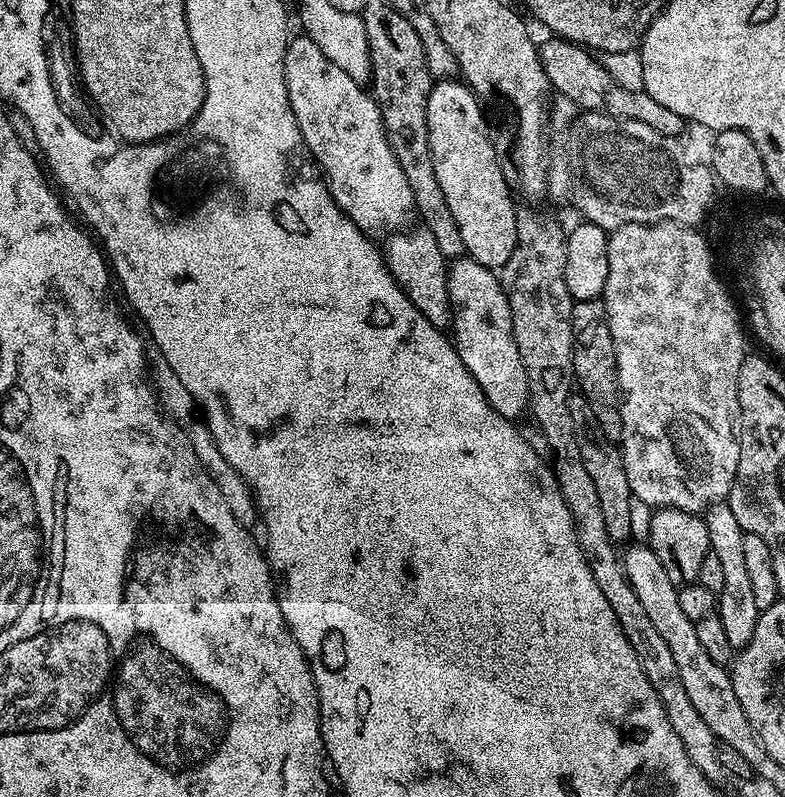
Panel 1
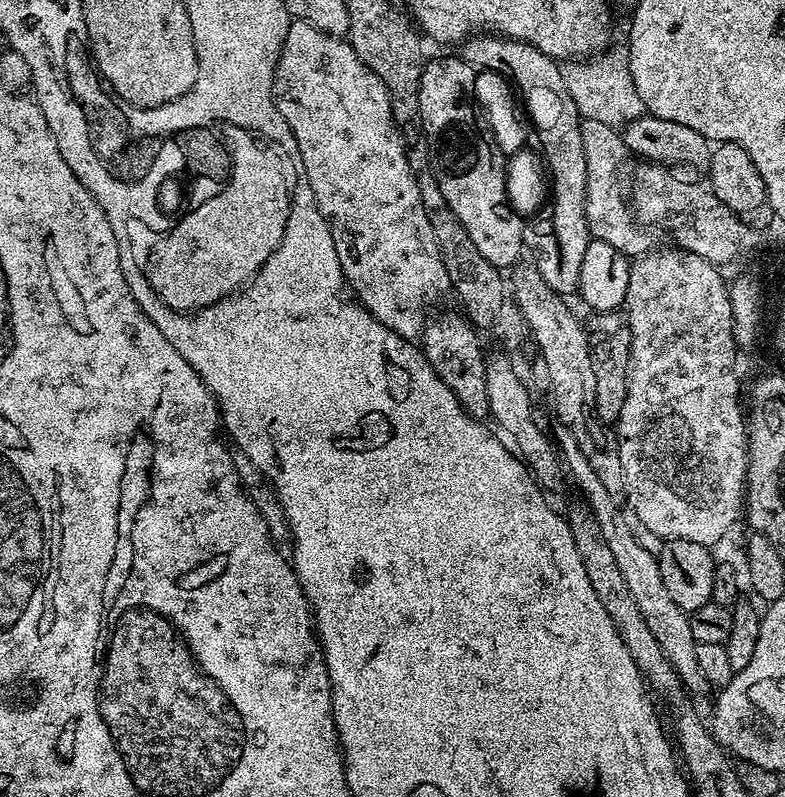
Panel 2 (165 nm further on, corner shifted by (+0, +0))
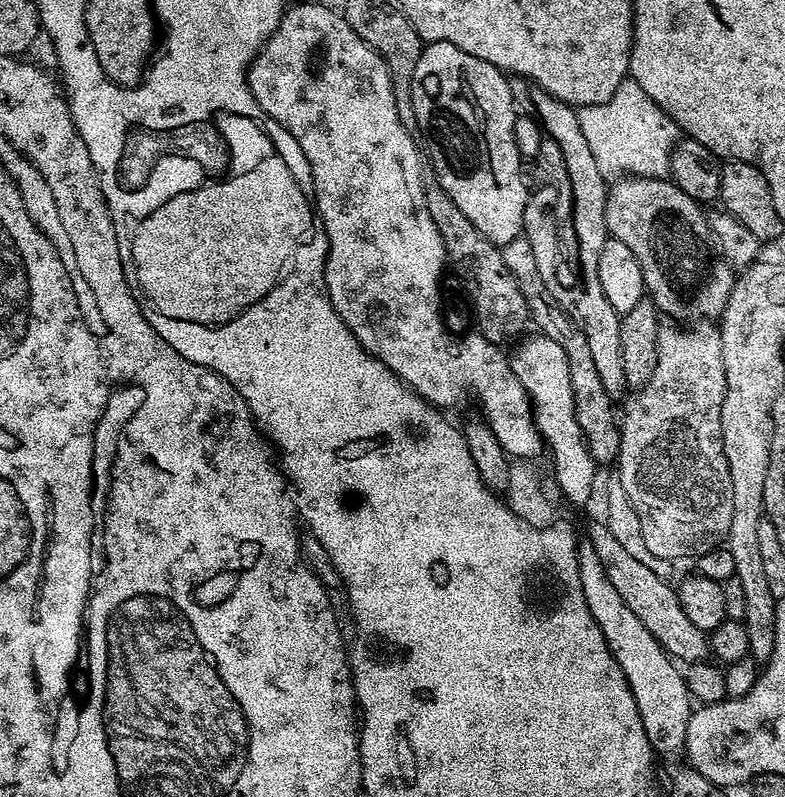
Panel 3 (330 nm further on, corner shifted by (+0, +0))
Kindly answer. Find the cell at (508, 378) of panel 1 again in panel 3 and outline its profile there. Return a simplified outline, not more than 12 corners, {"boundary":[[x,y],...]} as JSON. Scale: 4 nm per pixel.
{"boundary":[[603,519],[586,540],[622,602],[670,657],[700,662],[708,637],[679,591],[638,562]]}

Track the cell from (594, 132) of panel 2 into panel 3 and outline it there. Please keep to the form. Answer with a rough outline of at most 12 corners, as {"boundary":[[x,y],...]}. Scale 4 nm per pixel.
{"boundary":[[625,175],[606,226],[680,322],[682,284],[724,315],[737,273],[671,179]]}

